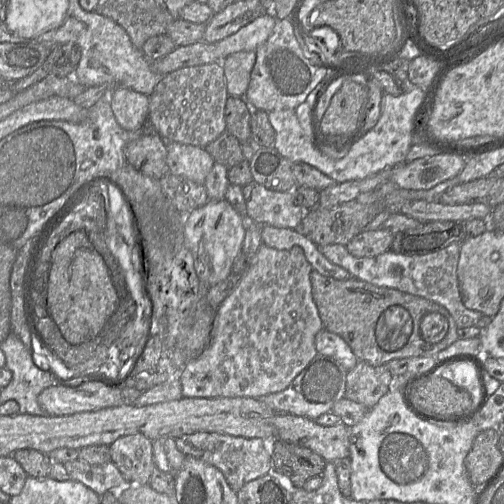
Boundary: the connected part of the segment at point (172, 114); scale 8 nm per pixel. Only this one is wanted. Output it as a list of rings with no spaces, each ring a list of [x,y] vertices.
[[[222,62],[181,68],[163,76],[149,96],[148,121],[165,141],[204,148],[226,131],[228,96]]]

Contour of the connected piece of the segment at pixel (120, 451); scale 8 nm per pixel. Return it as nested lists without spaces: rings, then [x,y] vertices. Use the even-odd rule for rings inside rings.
[[[141,433],[122,436],[110,445],[110,452],[127,484],[149,484],[155,466],[152,440]]]

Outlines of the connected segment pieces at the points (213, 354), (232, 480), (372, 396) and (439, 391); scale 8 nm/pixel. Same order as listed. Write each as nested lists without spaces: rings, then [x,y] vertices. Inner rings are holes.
[[[261,245],[235,289],[216,309],[207,347],[179,372],[183,397],[252,397],[286,389],[317,355],[315,337],[324,325],[312,297],[312,267],[299,248],[277,250]]]
[[[196,432],[175,439],[176,446],[186,456],[192,456],[219,469],[228,484],[237,492],[246,483],[273,471],[270,441],[214,432]]]
[[[358,361],[356,366],[348,371],[346,378],[345,397],[372,408],[386,394],[393,376],[386,365],[373,366],[364,361]]]
[[[440,375],[430,376],[414,382],[405,392],[406,400],[416,409],[435,416],[465,418],[478,408],[472,407],[470,394]]]

